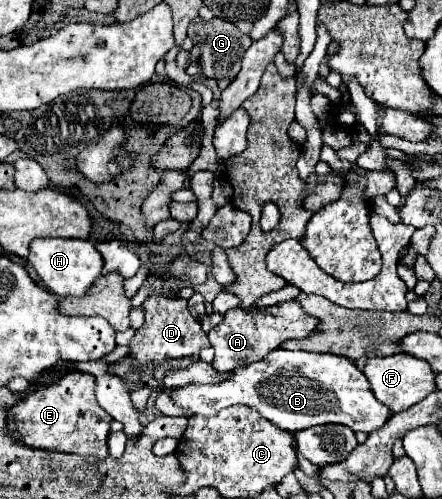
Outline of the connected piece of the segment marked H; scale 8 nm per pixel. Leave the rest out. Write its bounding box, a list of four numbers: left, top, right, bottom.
[27,239,103,297]

